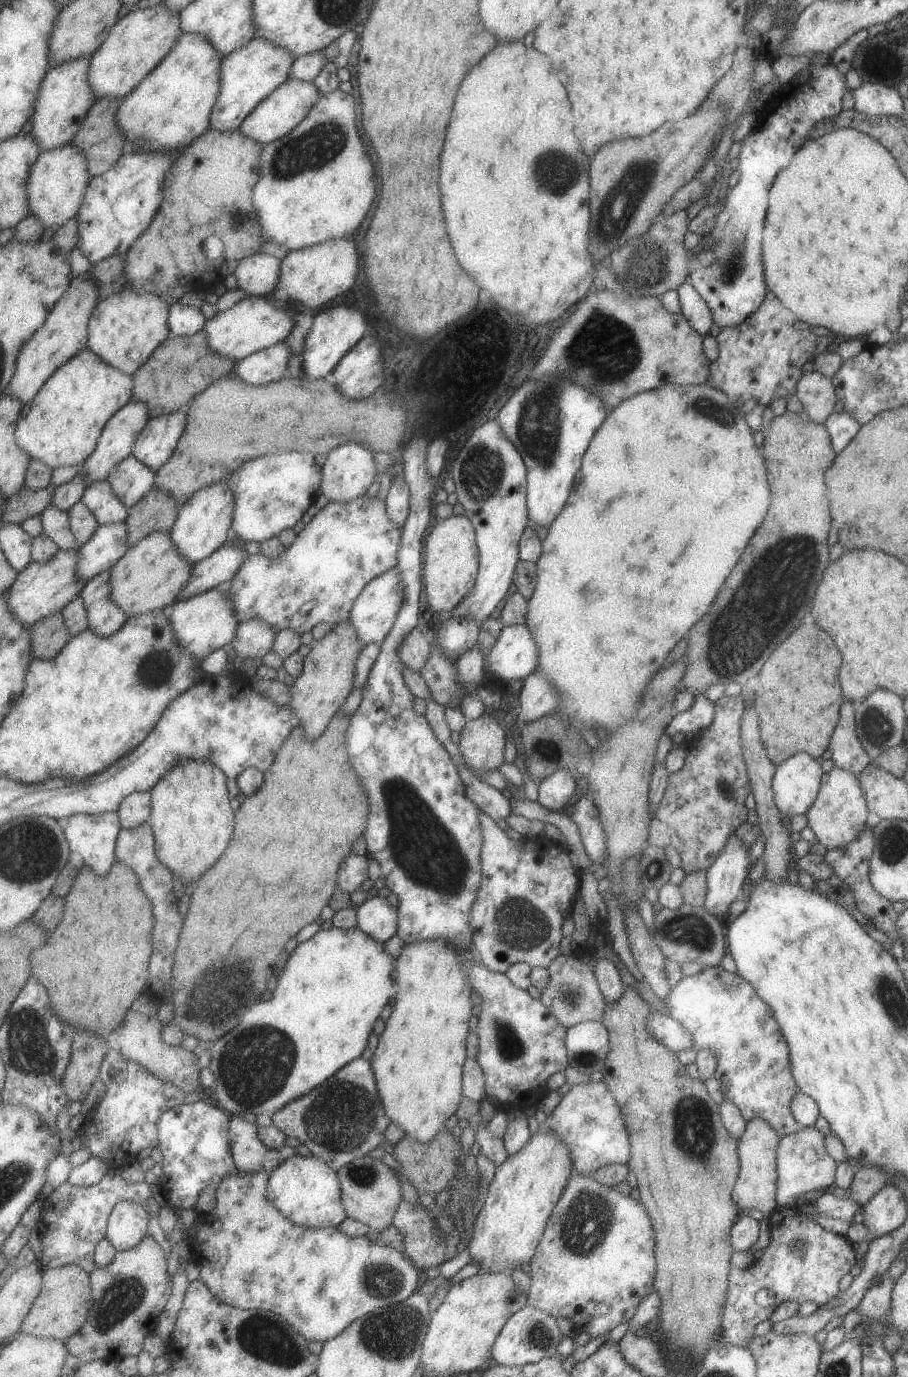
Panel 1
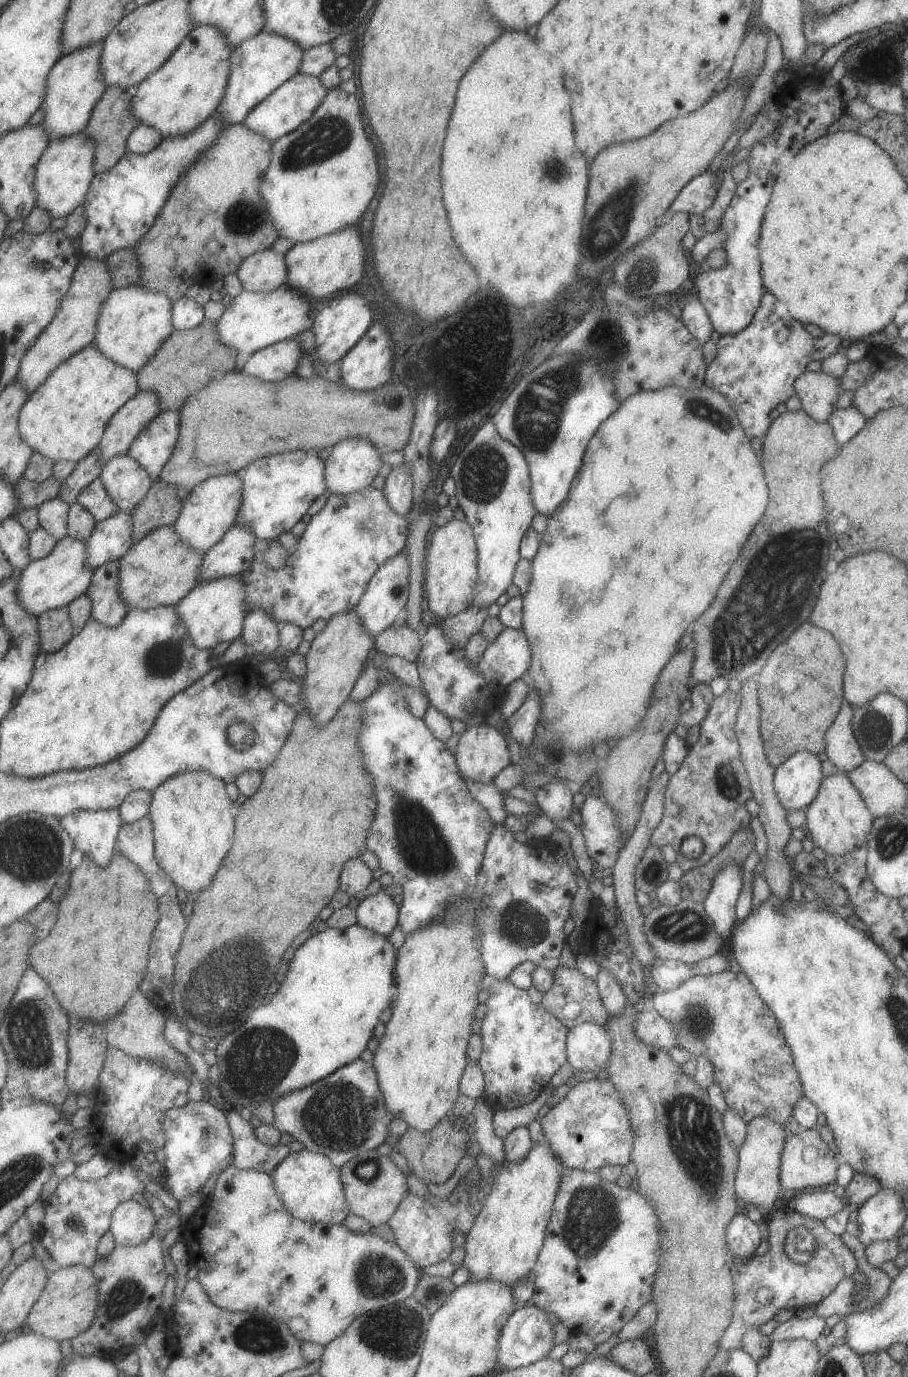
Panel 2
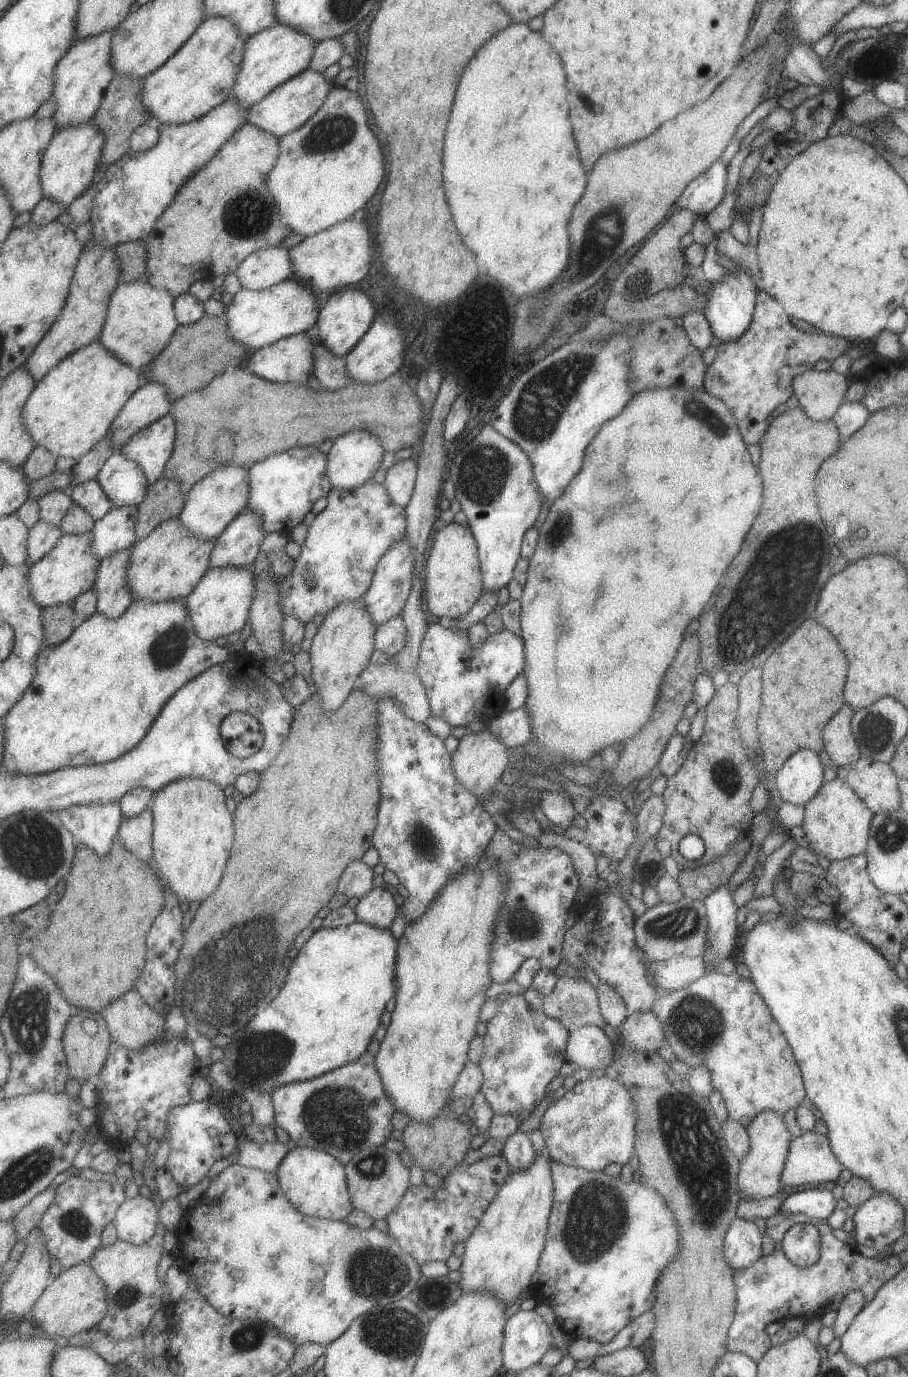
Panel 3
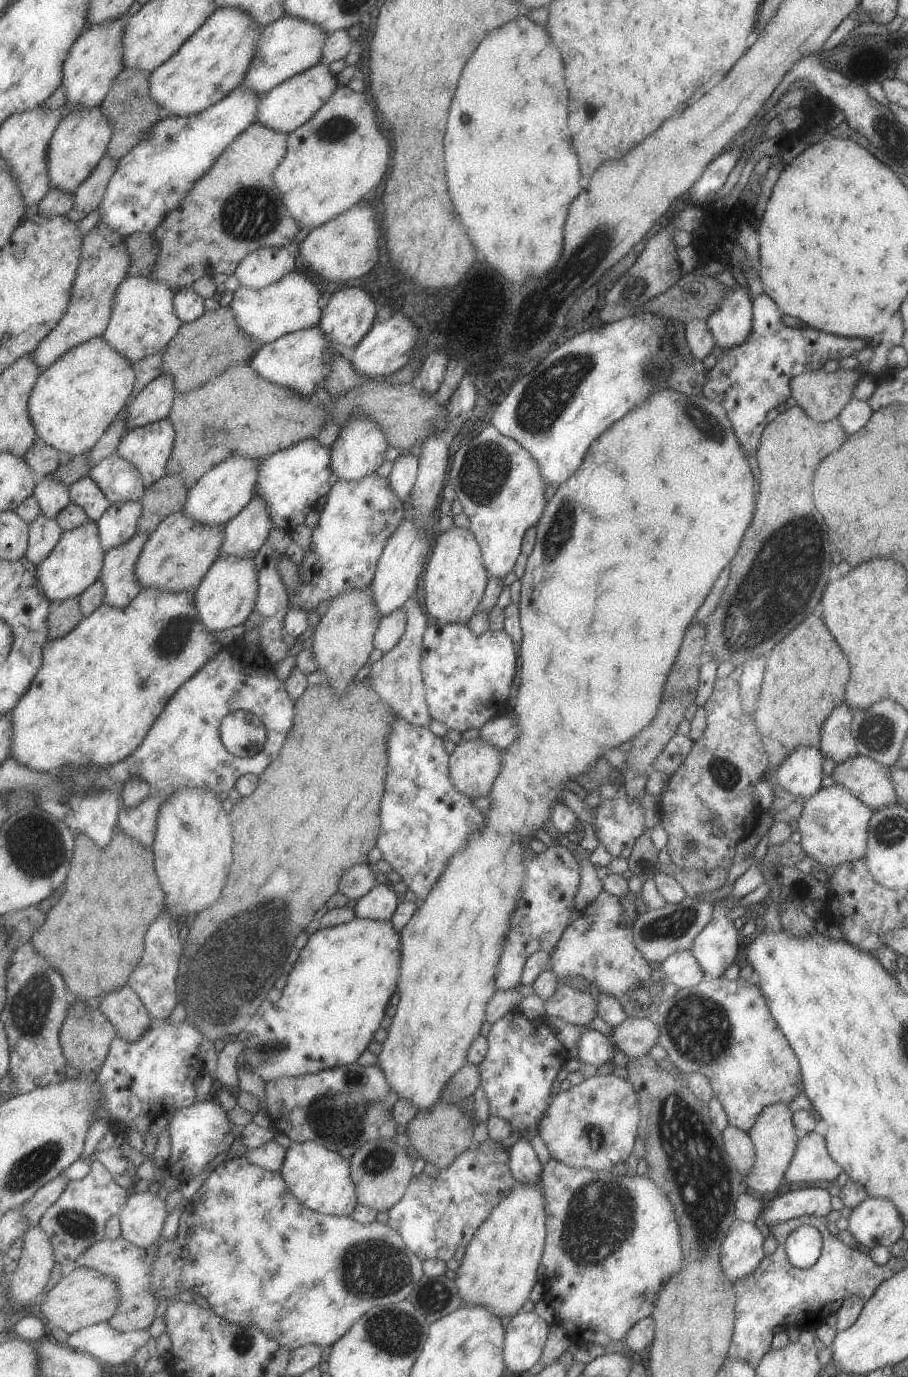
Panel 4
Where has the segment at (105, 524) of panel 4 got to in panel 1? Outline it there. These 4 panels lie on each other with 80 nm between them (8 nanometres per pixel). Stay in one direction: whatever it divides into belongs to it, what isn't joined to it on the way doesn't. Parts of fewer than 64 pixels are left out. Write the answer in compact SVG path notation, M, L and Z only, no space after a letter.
M126 521L118 523L111 523L106 525L99 525L97 532L81 546L80 562L78 563L78 575L84 578L87 582L91 581L101 572L107 569L111 570L119 560L121 560L130 549L129 531Z

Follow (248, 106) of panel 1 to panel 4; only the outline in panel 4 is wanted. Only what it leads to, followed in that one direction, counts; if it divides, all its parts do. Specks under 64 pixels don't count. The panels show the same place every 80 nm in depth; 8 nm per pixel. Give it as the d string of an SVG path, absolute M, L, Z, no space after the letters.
M285 14L266 24L260 30L254 57L245 73L242 86L249 87L261 96L294 74L315 66L322 58L321 49L327 37L321 27Z

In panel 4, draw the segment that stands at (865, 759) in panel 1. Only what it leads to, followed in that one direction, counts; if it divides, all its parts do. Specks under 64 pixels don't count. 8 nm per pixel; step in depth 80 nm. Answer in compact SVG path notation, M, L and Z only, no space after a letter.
M845 702L839 704L820 728L819 750L823 757L830 758L835 764L858 754L850 729L852 711Z

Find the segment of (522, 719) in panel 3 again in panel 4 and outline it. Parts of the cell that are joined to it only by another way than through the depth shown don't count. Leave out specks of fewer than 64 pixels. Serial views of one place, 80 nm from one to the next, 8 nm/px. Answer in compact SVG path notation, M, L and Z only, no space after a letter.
M514 713L489 719L482 727L479 727L478 738L502 751L509 744L516 741L519 734Z

